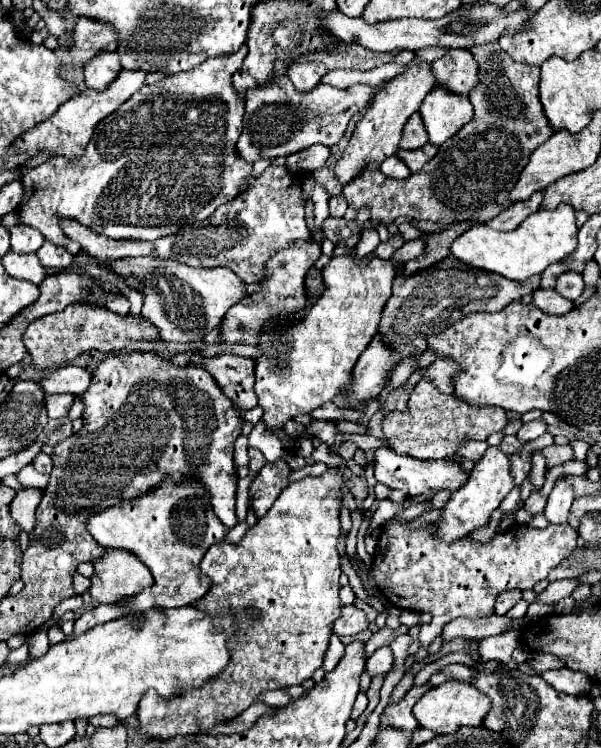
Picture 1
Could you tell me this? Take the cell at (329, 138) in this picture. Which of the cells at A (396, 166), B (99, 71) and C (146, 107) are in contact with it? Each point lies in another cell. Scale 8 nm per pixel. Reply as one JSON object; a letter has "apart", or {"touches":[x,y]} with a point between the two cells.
{"A":"apart","B":"apart","C":{"touches":[240,134]}}

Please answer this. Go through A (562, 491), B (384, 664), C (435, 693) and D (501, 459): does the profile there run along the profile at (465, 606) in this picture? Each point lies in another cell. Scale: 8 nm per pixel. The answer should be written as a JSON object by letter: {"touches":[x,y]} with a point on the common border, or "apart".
{"A":{"touches":[558,524]},"B":"apart","C":"apart","D":{"touches":[443,540]}}

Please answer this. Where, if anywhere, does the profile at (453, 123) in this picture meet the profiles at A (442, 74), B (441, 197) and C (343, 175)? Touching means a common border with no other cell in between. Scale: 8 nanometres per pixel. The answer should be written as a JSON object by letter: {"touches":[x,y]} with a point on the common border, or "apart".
{"A":{"touches":[451,92]},"B":{"touches":[463,125]},"C":{"touches":[423,98]}}

